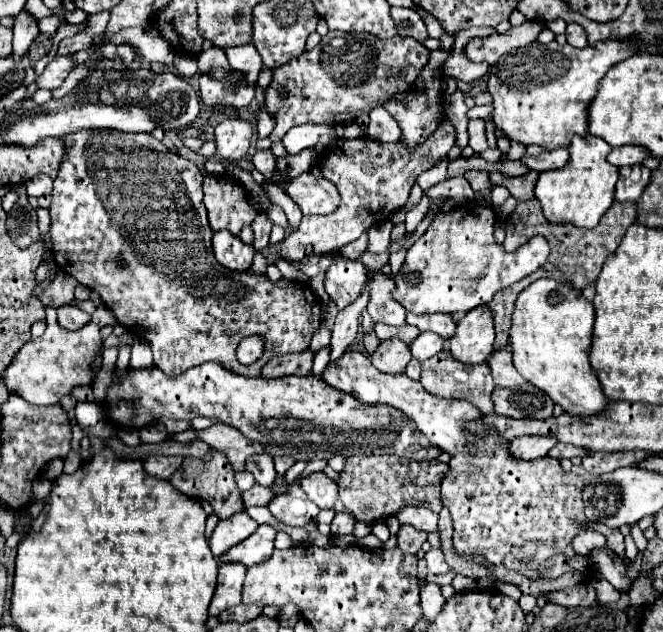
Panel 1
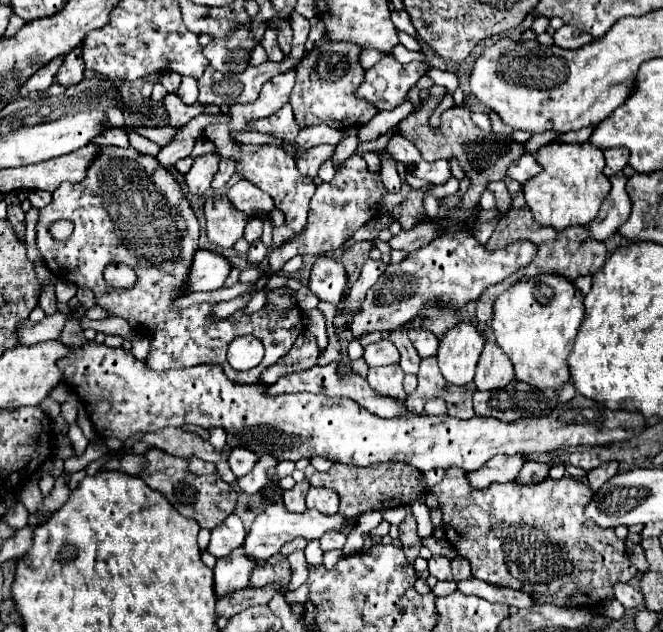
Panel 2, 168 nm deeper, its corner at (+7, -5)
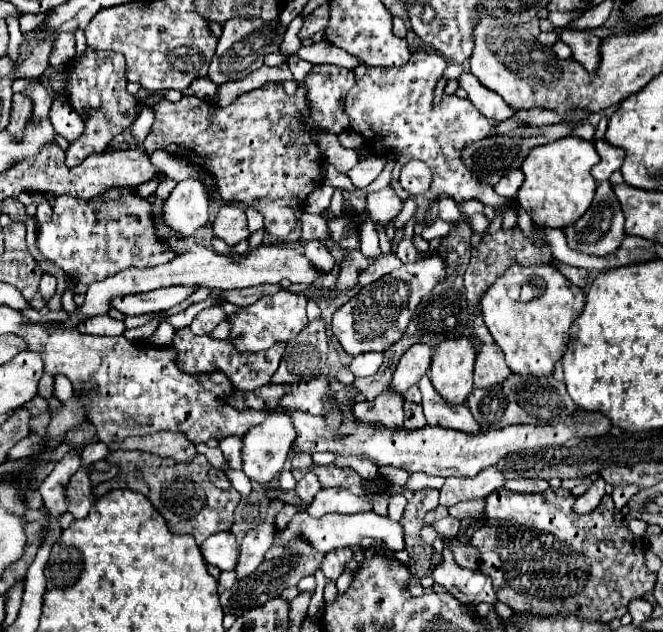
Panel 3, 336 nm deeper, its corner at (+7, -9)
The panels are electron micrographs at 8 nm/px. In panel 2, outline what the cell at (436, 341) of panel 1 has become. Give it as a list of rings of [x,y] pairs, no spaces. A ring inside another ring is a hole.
[[[380,340],[380,342],[364,346],[364,356],[362,358],[366,360],[366,364],[370,368],[374,368],[374,366],[388,366],[388,364],[398,362],[400,354],[398,354],[398,350],[392,342]]]

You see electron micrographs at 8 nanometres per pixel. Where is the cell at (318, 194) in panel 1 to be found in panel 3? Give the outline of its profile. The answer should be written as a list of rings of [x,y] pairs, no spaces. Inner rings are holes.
[[[268,82],[258,90],[238,96],[228,108],[220,108],[210,100],[198,100],[192,96],[184,96],[180,102],[162,100],[154,106],[156,120],[144,140],[144,148],[148,154],[154,150],[166,150],[192,164],[204,166],[214,174],[216,188],[226,202],[240,202],[258,208],[264,216],[266,232],[276,238],[286,238],[296,228],[296,214],[304,210],[308,194],[320,184],[324,166],[320,150],[312,140],[312,134],[322,132],[322,128],[311,119],[306,94],[303,83],[298,85],[296,94],[288,95],[280,84]]]

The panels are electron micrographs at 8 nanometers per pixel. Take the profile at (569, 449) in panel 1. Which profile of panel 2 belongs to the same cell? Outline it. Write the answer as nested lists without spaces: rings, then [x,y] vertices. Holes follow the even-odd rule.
[[[526,462],[520,470],[520,474],[516,476],[516,482],[526,486],[526,484],[538,484],[542,482],[546,476],[548,476],[548,468],[546,464],[540,464],[540,462]]]

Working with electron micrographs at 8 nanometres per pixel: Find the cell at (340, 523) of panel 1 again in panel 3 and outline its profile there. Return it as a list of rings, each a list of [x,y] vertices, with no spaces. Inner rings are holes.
[[[332,550],[330,554],[324,556],[320,568],[328,580],[336,580],[342,574],[344,562],[348,562],[350,558],[352,558],[352,550]]]

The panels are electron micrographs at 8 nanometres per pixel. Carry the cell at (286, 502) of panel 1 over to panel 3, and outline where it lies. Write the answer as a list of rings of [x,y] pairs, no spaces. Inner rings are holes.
[[[310,472],[296,484],[296,494],[304,504],[310,504],[318,490],[322,490],[322,486],[320,486],[318,478],[314,474],[310,474]]]

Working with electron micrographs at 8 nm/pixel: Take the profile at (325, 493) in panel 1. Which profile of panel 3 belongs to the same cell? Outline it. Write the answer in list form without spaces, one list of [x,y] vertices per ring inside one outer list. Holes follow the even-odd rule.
[[[328,488],[316,494],[314,502],[308,506],[308,514],[314,518],[320,518],[330,512],[352,514],[352,512],[370,510],[370,508],[372,508],[372,500],[368,496],[356,496],[344,488]]]

